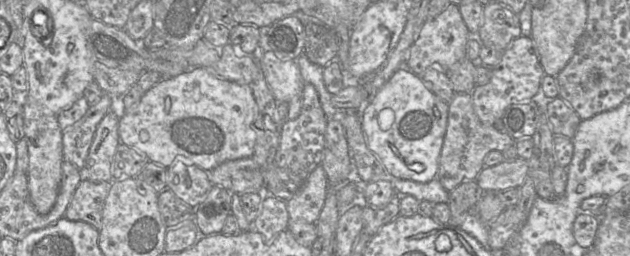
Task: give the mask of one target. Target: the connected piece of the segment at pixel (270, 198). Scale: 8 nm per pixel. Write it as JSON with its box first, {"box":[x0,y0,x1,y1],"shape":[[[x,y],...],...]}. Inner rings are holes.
{"box":[252,194,289,238],"shape":[[[266,194],[261,202],[260,212],[252,223],[252,228],[265,238],[273,238],[287,229],[289,222],[286,201],[272,194]]]}

